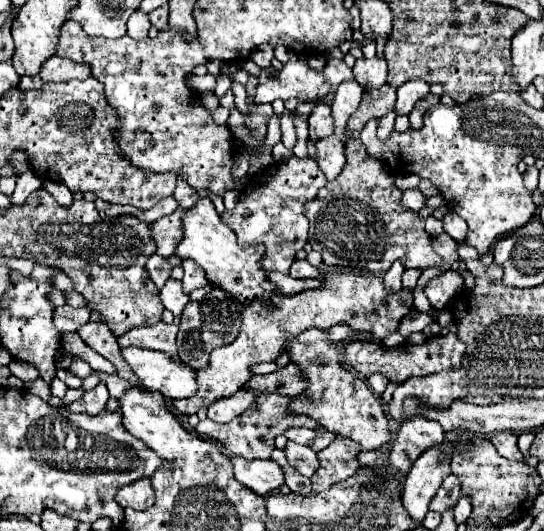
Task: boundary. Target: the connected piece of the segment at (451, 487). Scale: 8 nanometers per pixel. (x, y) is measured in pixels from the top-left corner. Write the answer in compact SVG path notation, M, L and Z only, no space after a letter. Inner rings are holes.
M448 475L448 477L442 481L438 493L432 497L430 509L432 509L432 511L438 511L438 513L444 513L444 509L456 507L458 499L460 499L460 481L458 481L456 475Z

